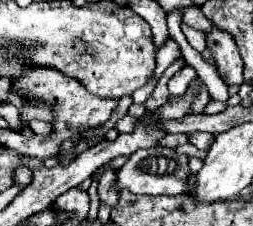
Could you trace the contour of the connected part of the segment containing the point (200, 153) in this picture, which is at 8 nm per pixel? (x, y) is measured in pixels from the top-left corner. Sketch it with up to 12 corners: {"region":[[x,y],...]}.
{"region":[[191,143],[177,146],[177,154],[204,160],[208,149],[199,150]]}

